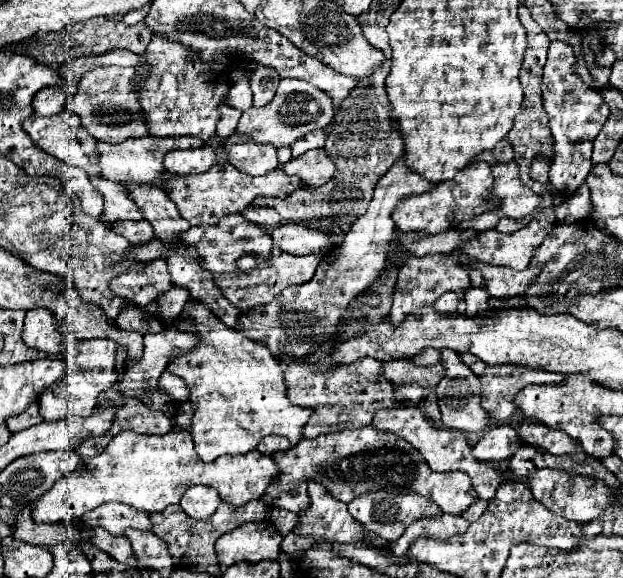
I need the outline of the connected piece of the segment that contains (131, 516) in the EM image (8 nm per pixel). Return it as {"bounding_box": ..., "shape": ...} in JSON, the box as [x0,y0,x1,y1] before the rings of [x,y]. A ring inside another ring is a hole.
{"bounding_box":[81,502,151,534],"shape":[[[117,502],[101,504],[93,512],[85,512],[81,520],[85,526],[103,526],[111,534],[123,534],[123,530],[129,526],[137,530],[151,530],[151,520],[147,512],[137,512],[135,508]]]}

